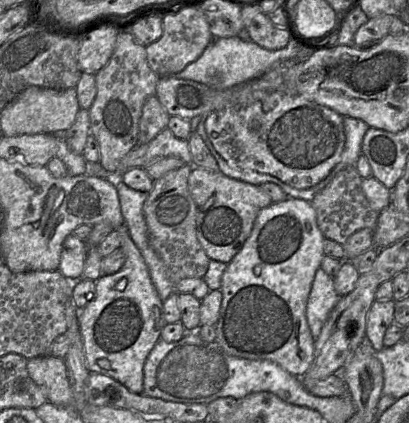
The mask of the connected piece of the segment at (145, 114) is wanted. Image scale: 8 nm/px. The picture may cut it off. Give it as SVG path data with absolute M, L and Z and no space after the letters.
M153 95L146 99L139 121L138 144L153 140L162 130L168 128L171 115L165 110L158 98Z

